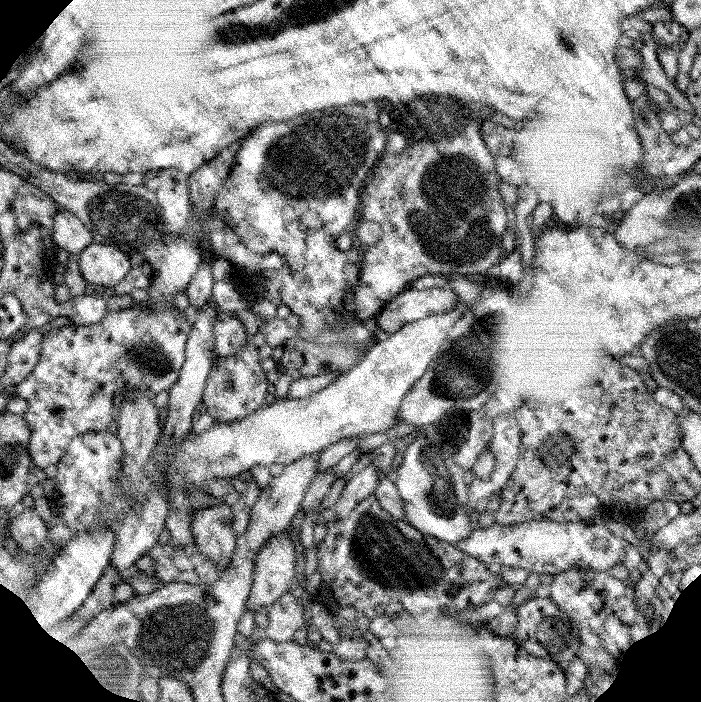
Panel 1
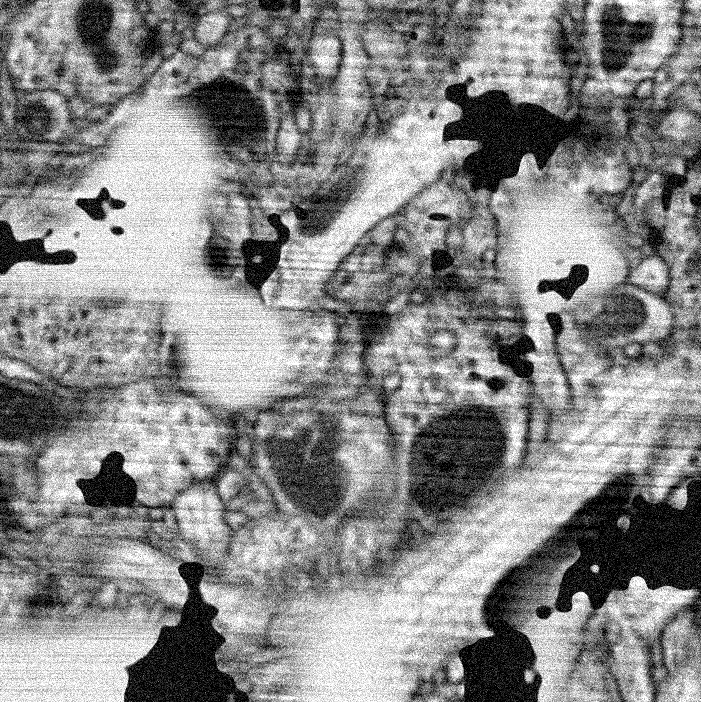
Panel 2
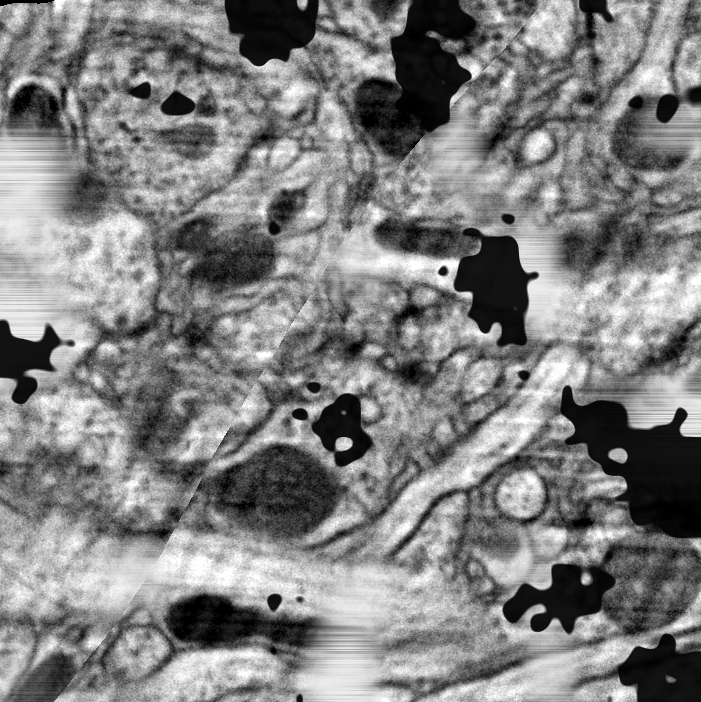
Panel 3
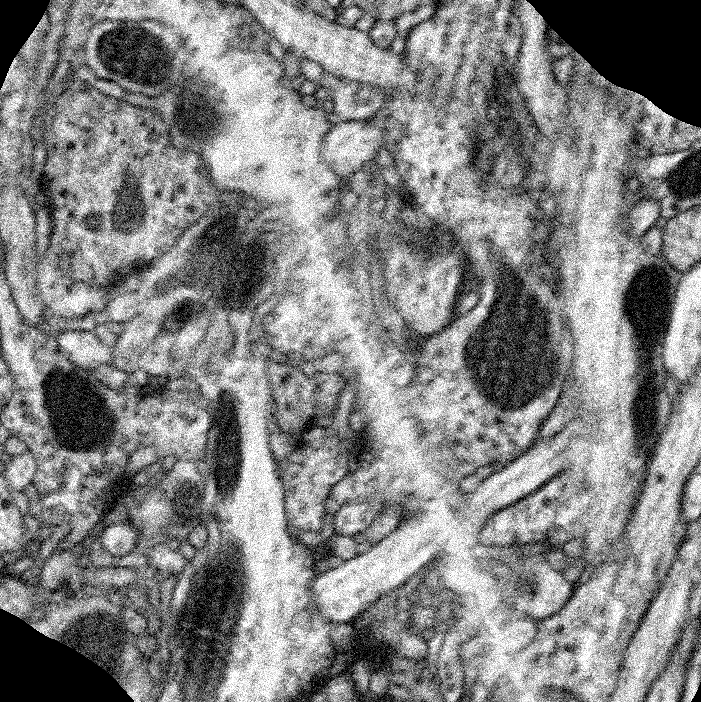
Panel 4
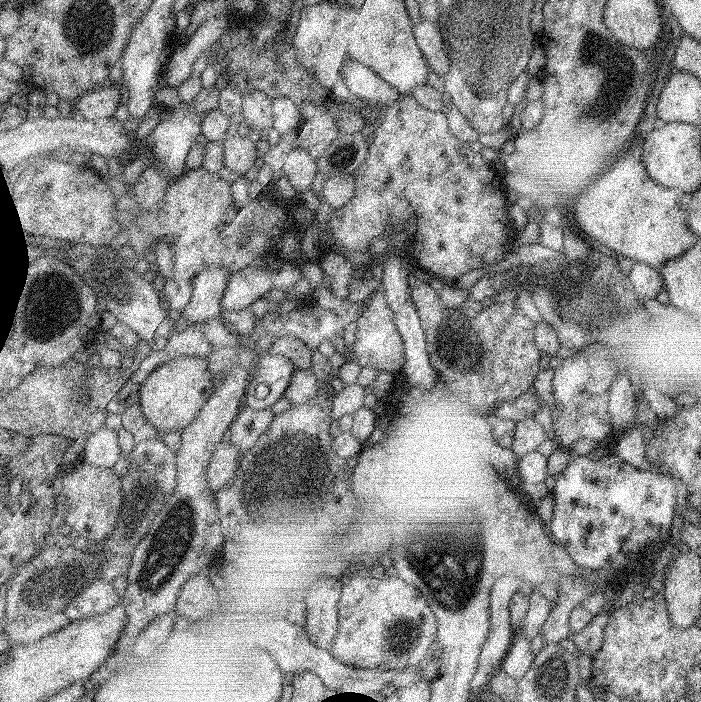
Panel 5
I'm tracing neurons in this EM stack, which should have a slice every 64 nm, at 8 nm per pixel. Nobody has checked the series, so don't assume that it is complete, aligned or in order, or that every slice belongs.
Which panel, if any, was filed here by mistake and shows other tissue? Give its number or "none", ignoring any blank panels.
5

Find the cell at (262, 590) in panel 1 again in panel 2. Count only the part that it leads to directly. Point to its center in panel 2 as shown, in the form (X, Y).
(322, 48)

